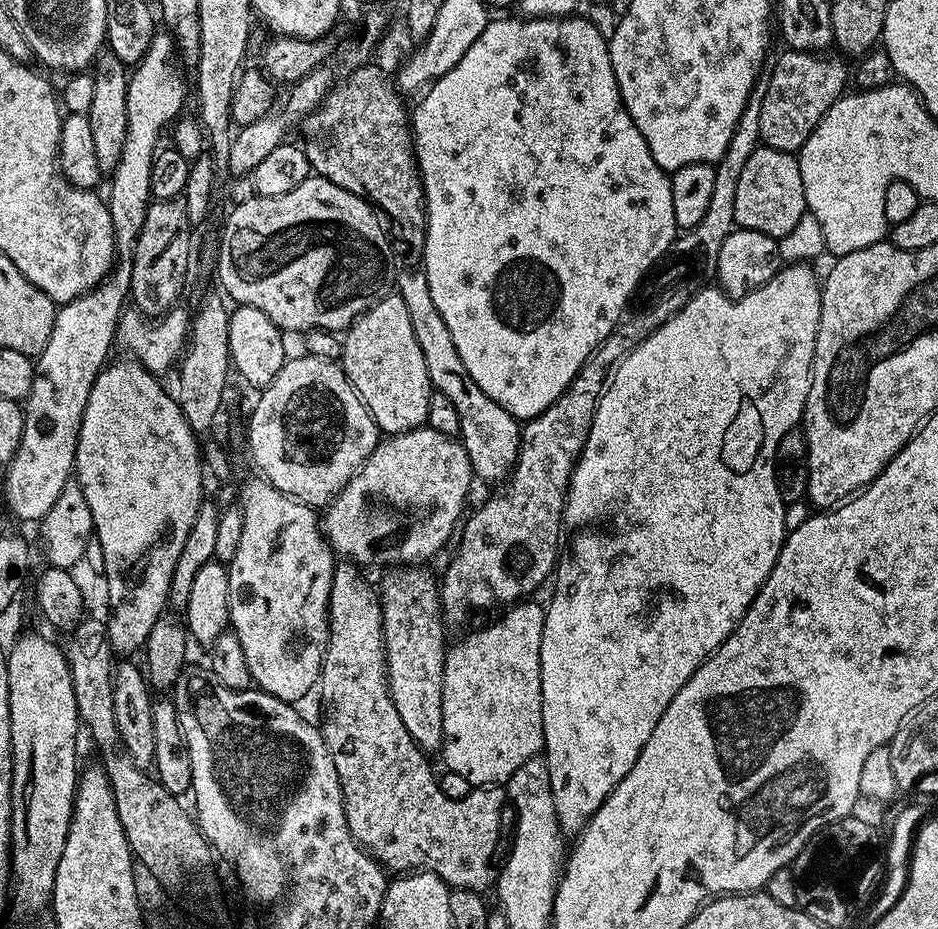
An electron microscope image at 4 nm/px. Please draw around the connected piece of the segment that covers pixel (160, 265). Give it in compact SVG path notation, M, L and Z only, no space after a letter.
M184 198L153 199L146 210L142 230L132 251L132 286L130 300L147 316L161 316L177 303L184 279L188 276L188 259L192 256L193 221L188 219Z

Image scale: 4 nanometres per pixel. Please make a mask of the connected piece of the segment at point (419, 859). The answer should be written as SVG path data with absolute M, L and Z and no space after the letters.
M340 562L332 569L332 585L330 586L330 598L328 599L328 645L324 651L324 661L320 667L320 679L318 681L318 693L320 692L320 704L324 707L322 715L322 731L326 750L330 750L330 758L334 758L334 770L338 770L340 789L344 792L344 813L348 829L352 836L360 843L368 855L380 863L389 873L407 874L413 870L431 870L438 878L445 881L450 889L465 888L471 892L483 893L484 887L491 885L494 880L494 868L492 872L492 855L496 852L496 843L500 840L500 811L506 808L506 792L500 786L476 786L466 798L446 798L442 794L438 783L437 773L432 773L428 765L429 757L410 738L410 730L402 726L402 718L398 718L398 710L394 710L392 695L388 689L388 665L384 662L384 619L380 610L378 588L371 584L363 576L361 565L351 562Z

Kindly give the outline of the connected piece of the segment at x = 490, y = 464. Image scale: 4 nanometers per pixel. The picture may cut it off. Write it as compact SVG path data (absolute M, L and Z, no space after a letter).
M423 271L404 272L401 276L399 273L398 295L406 302L406 314L410 314L410 326L414 326L414 338L418 338L422 358L426 358L426 374L433 389L446 394L454 410L458 410L459 439L470 458L473 477L477 481L485 480L488 484L494 483L495 480L507 481L518 458L521 421L506 410L502 410L502 406L491 400L478 386L478 382L470 378L470 370L466 370L462 358L458 358L458 346L454 346L454 338L450 338L450 330L446 330L446 322L442 322L442 314L438 314L434 298L430 298L430 286Z

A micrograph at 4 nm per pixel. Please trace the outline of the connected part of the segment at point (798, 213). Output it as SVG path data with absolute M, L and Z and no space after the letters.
M757 146L750 154L750 158L746 158L746 166L742 166L742 175L738 177L738 190L734 194L734 218L737 225L750 230L758 230L767 236L787 238L791 237L794 226L807 212L808 203L802 186L799 159L790 152Z

